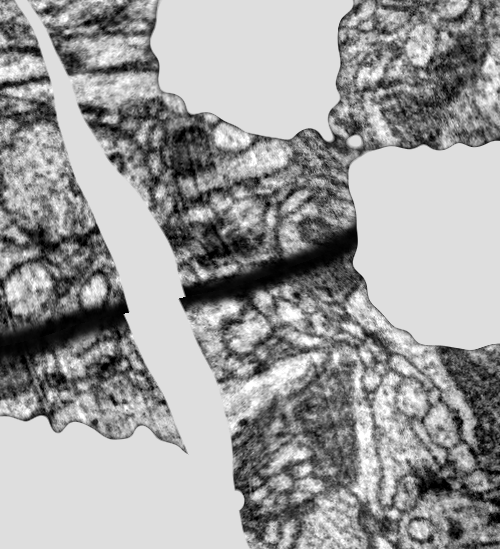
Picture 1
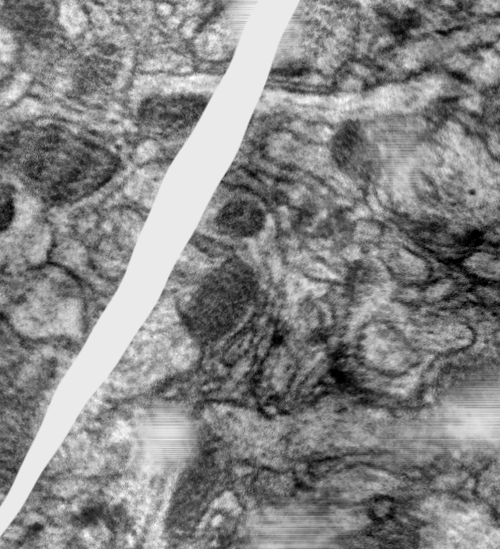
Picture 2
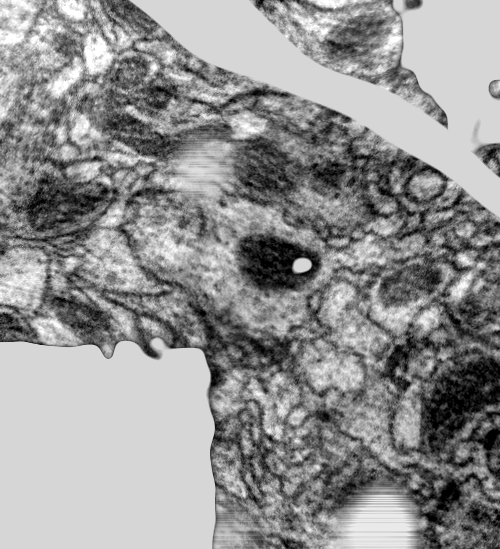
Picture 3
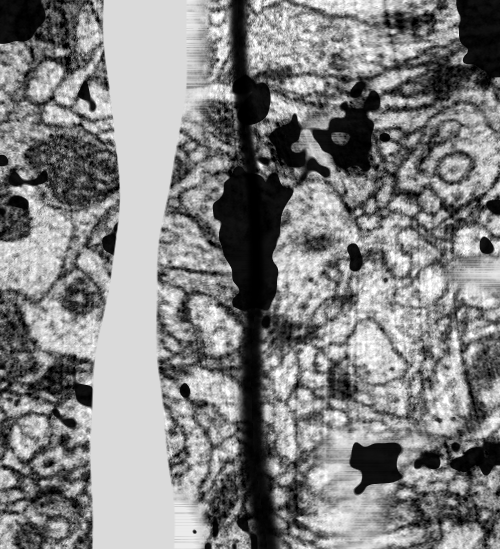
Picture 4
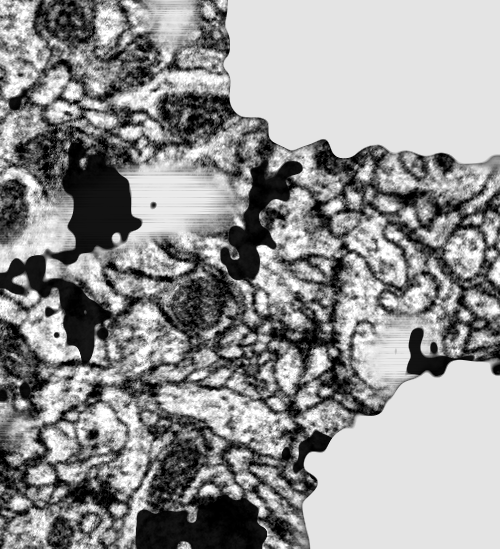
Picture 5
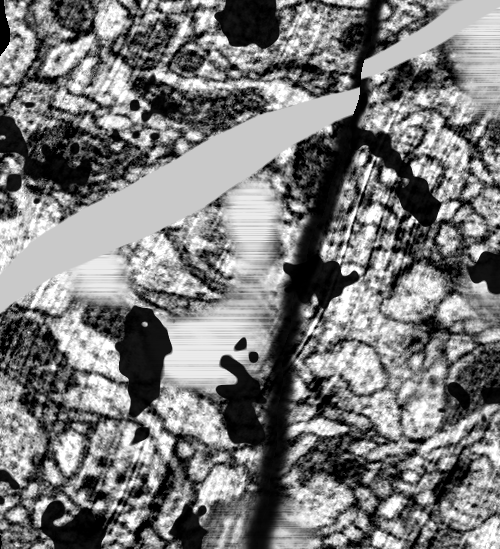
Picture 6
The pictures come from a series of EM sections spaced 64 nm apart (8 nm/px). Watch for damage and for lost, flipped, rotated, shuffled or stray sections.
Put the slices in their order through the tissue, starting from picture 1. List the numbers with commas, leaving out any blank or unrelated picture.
1, 2, 5, 4, 6, 3

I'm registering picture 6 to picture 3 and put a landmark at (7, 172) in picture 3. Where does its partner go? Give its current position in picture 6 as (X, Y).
(24, 119)

